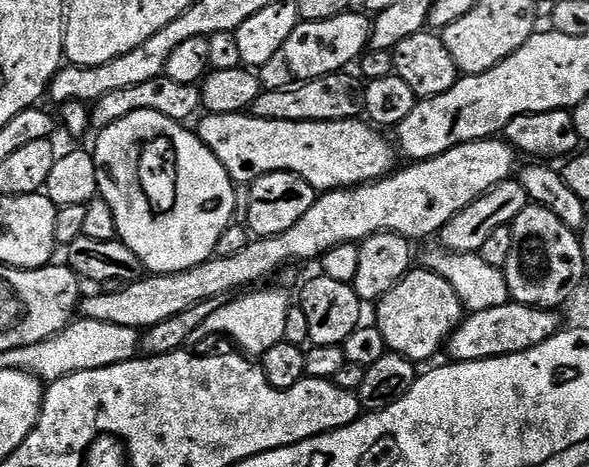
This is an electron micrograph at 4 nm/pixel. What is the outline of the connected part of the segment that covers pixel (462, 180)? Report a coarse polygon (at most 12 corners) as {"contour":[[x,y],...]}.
{"contour":[[484,138],[319,193],[288,232],[81,299],[141,332],[374,234],[437,235],[511,181]]}

